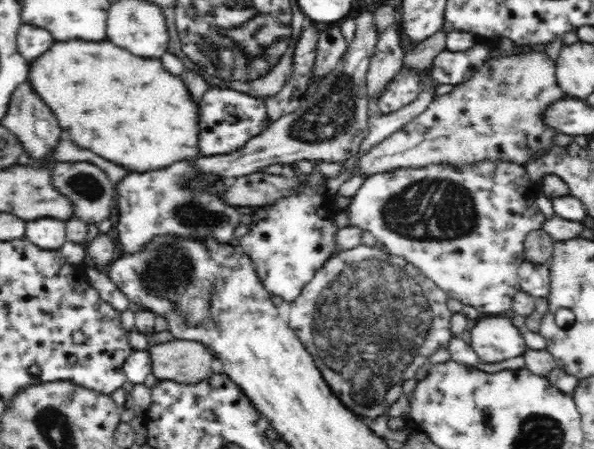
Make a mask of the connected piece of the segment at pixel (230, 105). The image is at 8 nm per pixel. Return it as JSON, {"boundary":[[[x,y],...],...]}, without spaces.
{"boundary":[[[211,88],[201,104],[199,104],[199,138],[197,148],[200,156],[215,156],[227,154],[241,148],[252,136],[265,130],[262,126],[267,118],[264,99],[255,98],[235,90],[219,90]]]}

